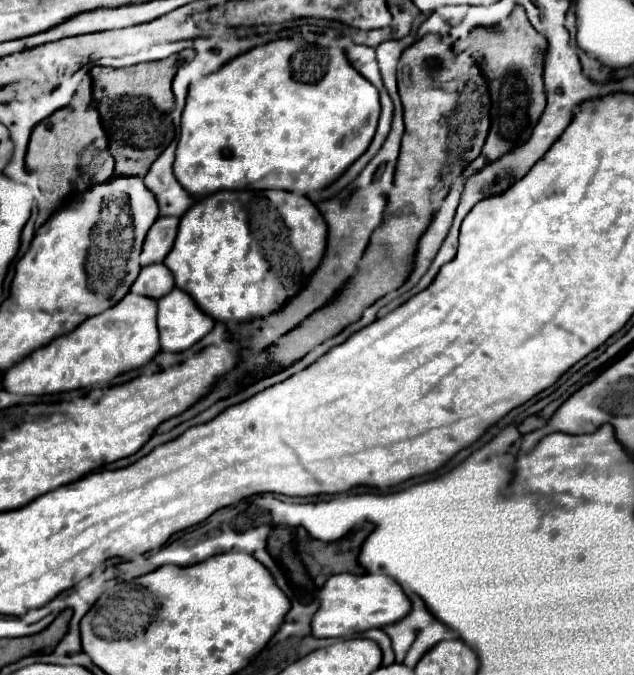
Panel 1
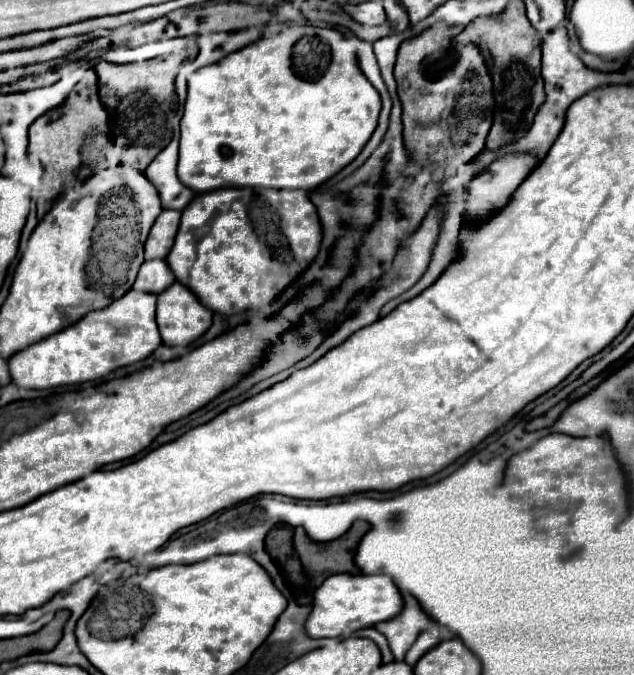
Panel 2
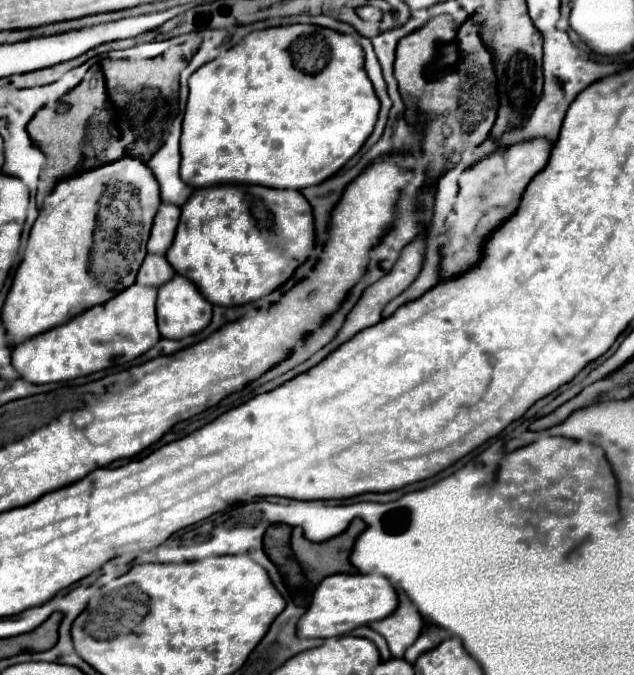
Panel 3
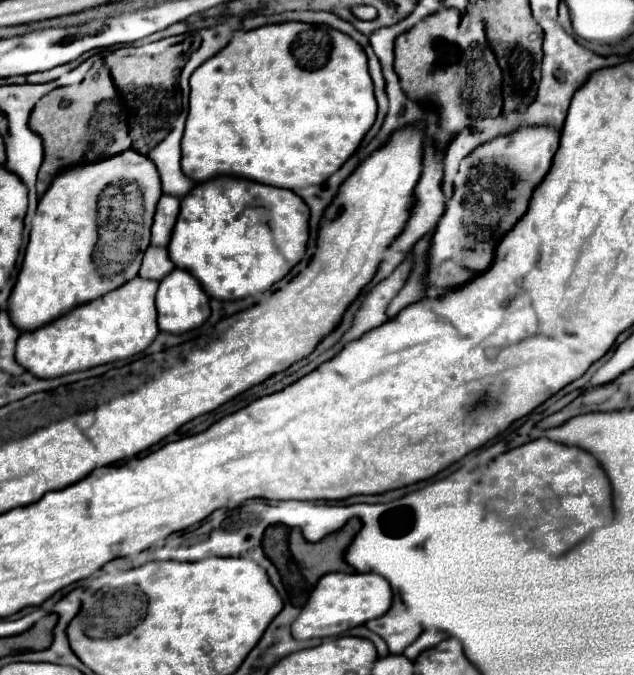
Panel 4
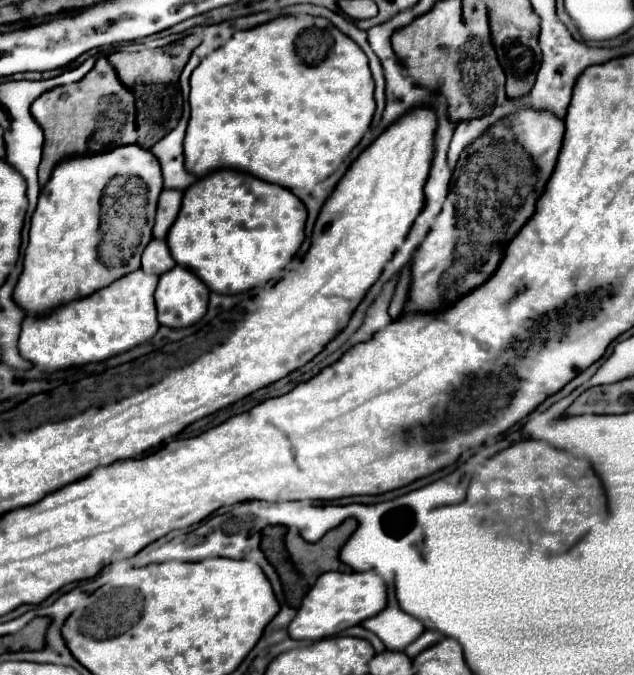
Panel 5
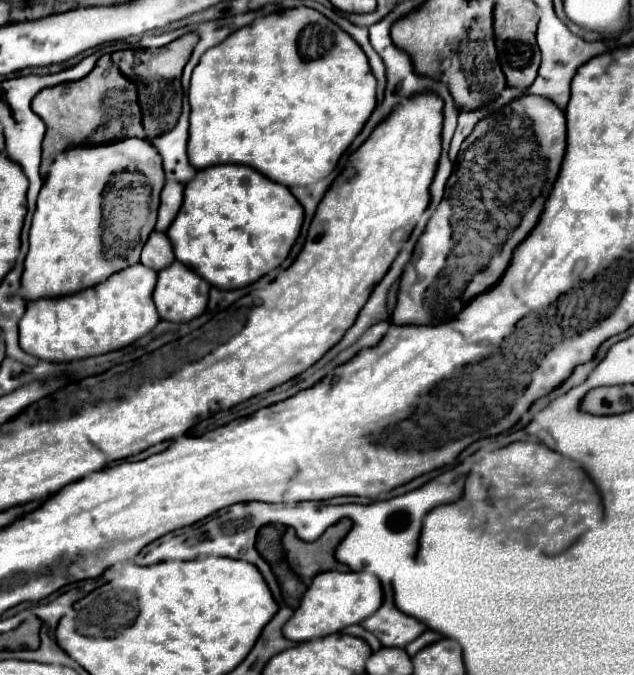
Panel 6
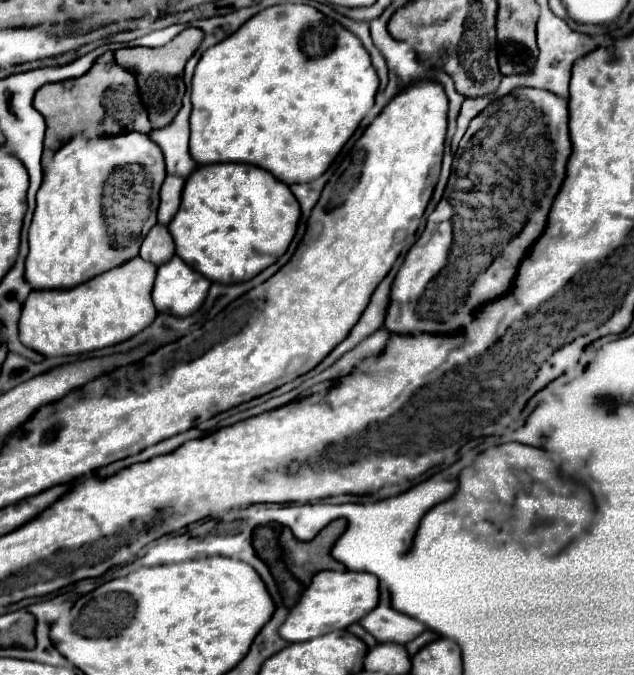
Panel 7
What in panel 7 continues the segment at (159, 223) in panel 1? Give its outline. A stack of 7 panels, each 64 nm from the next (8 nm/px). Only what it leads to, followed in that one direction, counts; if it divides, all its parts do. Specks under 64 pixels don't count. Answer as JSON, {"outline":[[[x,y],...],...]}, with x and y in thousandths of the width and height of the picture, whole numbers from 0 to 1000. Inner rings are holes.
{"outline":[[[262,261],[256,281],[252,281],[252,308],[249,308],[249,329],[252,332],[265,332],[281,305],[284,305],[284,287],[290,279],[290,264],[278,264],[278,261]]]}

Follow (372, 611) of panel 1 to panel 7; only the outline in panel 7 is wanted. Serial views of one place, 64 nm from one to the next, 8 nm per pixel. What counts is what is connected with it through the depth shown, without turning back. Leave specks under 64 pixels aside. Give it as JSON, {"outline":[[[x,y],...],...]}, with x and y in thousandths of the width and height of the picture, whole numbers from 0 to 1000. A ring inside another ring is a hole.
{"outline":[[[502,847],[489,868],[476,877],[473,889],[457,901],[454,916],[442,927],[438,939],[451,951],[479,951],[517,939],[524,933],[543,933],[558,921],[568,921],[580,904],[593,901],[596,892],[596,856],[580,847]]]}

